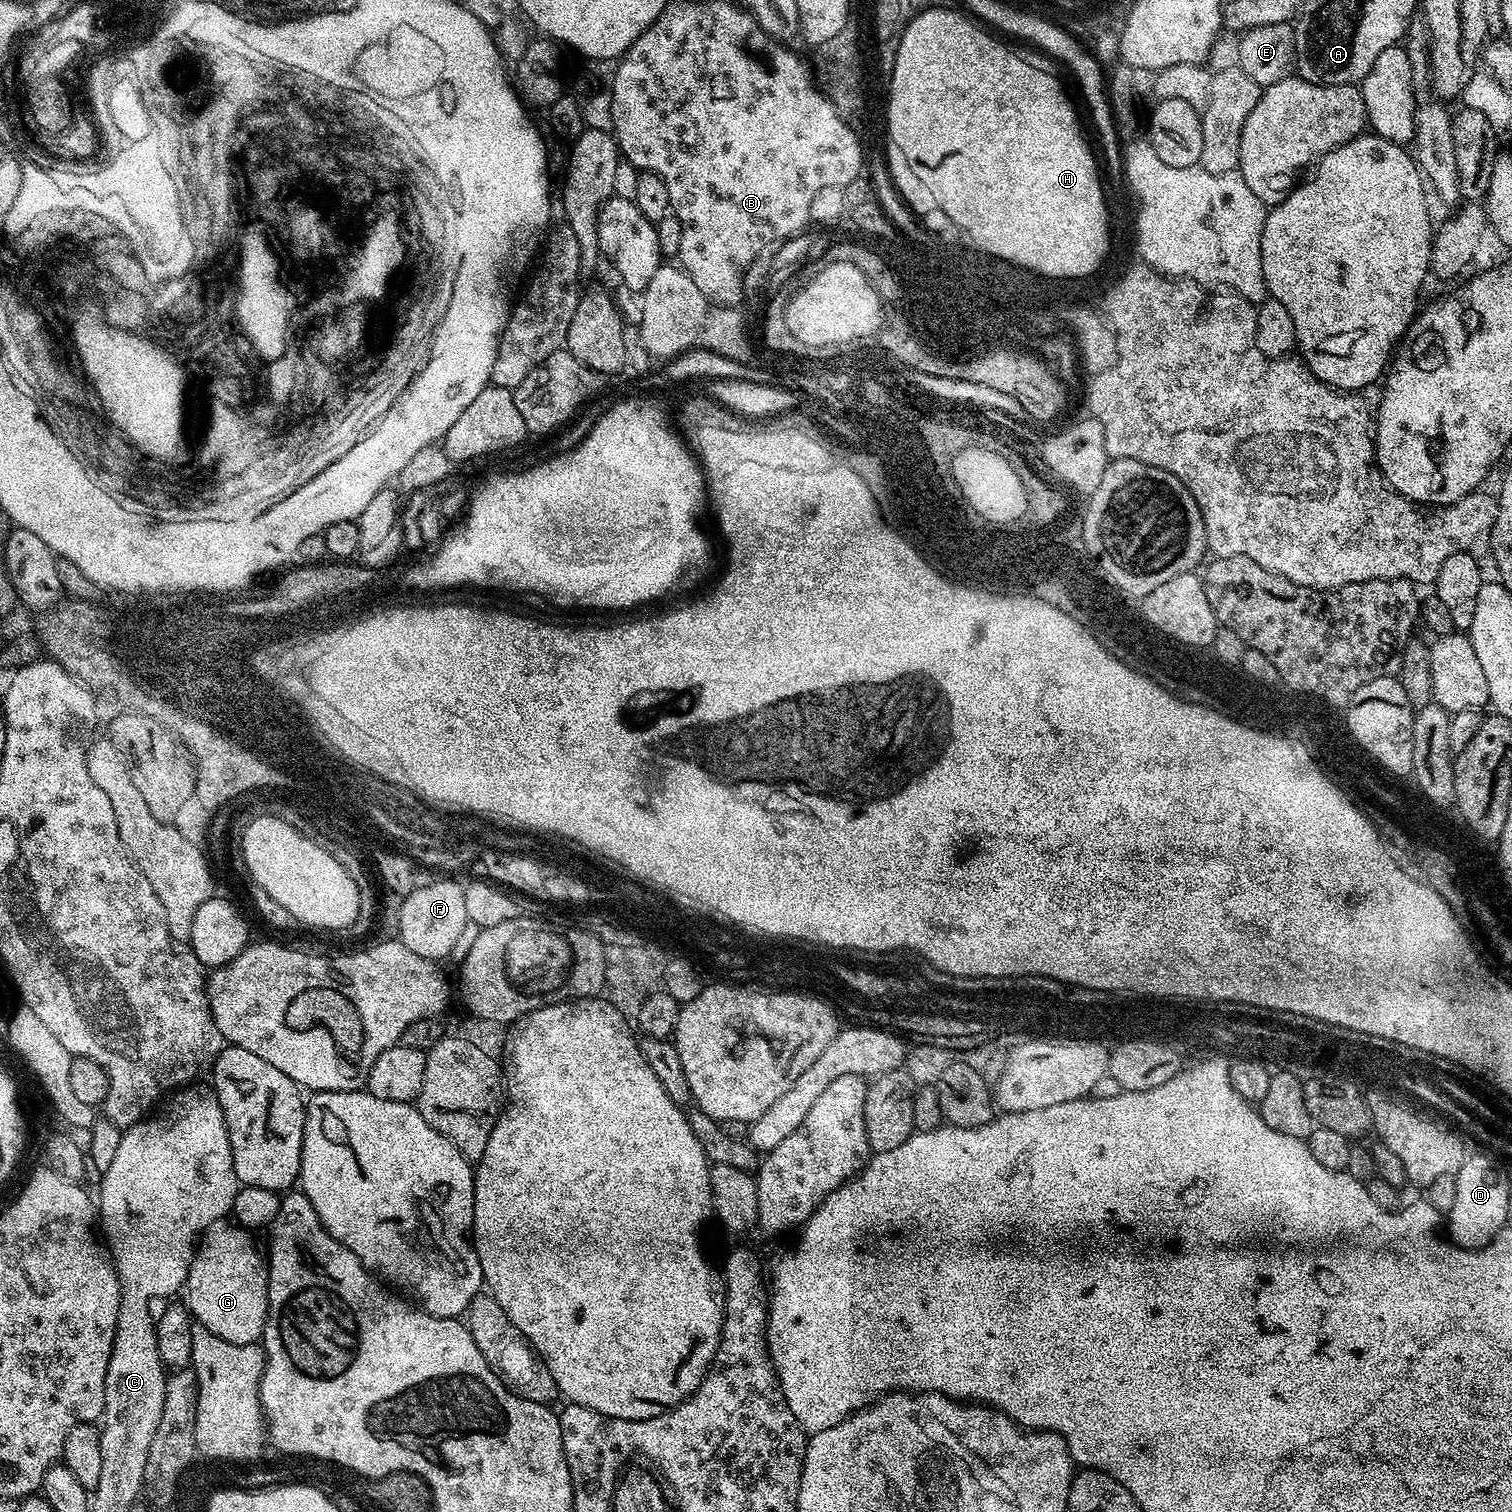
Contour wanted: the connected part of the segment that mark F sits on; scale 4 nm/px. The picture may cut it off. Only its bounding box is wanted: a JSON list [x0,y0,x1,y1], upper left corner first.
[398,880,470,962]

